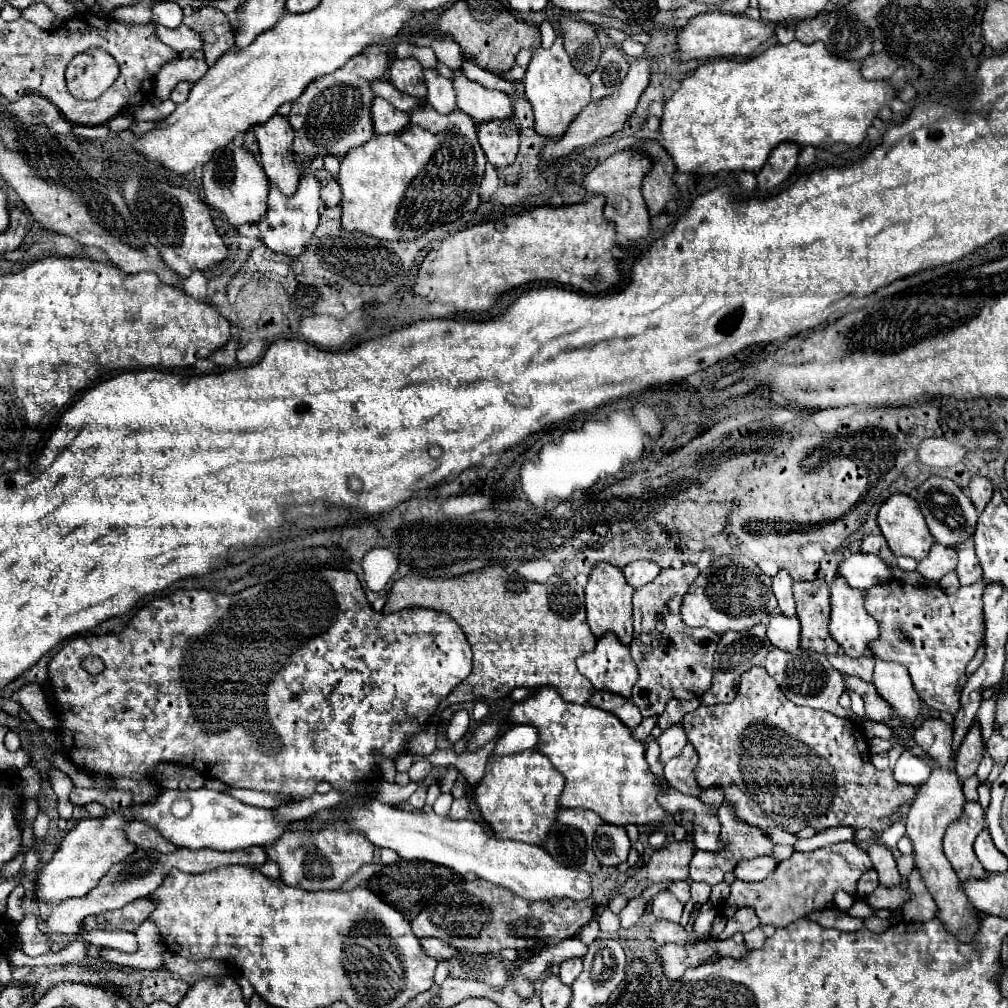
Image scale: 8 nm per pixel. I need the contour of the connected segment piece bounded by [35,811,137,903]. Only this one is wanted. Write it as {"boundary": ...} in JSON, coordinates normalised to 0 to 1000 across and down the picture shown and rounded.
{"boundary":[[[108,805],[102,811],[90,811],[78,814],[63,832],[53,852],[39,862],[37,870],[37,892],[61,896],[70,890],[82,890],[86,884],[96,880],[98,872],[108,864],[112,856],[118,856],[126,848],[130,848],[136,840],[126,832],[124,826],[126,813],[114,805]]]}

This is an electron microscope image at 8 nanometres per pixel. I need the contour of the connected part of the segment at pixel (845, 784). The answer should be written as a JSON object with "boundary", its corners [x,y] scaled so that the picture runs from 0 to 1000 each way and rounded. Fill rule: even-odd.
{"boundary":[[[745,662],[743,666],[739,666],[735,670],[733,676],[733,684],[731,684],[731,691],[725,697],[719,699],[695,699],[693,703],[686,705],[684,709],[680,709],[678,713],[678,721],[682,725],[684,737],[689,741],[691,749],[693,749],[693,757],[691,757],[691,777],[695,781],[707,781],[707,779],[715,779],[719,783],[719,793],[723,793],[727,797],[727,801],[731,801],[731,811],[739,813],[739,816],[751,818],[755,822],[763,822],[763,820],[775,820],[783,826],[791,826],[793,822],[797,822],[799,818],[814,824],[814,822],[822,822],[822,820],[834,820],[834,818],[842,818],[848,822],[856,822],[862,820],[864,824],[872,826],[878,824],[880,820],[884,820],[884,816],[890,813],[890,801],[894,797],[898,797],[898,793],[906,793],[908,791],[908,781],[906,779],[894,779],[886,773],[884,765],[870,765],[864,757],[864,749],[862,749],[862,739],[860,733],[856,733],[854,723],[850,721],[848,715],[824,709],[820,705],[814,703],[803,703],[803,701],[791,701],[787,699],[771,682],[771,678],[763,672],[763,668],[759,666],[759,662]]]}

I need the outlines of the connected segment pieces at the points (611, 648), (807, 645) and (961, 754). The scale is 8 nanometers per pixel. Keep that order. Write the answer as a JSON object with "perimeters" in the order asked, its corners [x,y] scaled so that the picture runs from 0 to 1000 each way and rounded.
{"perimeters":[[[[608,628],[594,632],[592,642],[572,654],[572,664],[588,678],[590,684],[606,686],[618,691],[626,689],[626,684],[634,672],[624,640],[616,638]]],[[[818,576],[787,578],[797,644],[830,648],[834,642],[822,630],[822,580]]],[[[967,715],[949,745],[949,769],[955,773],[963,771],[969,765],[975,749],[977,749],[977,735],[973,729],[973,721]]]]}

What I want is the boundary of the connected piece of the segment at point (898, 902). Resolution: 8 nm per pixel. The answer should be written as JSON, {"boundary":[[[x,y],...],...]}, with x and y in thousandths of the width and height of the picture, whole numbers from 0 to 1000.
{"boundary":[[[872,878],[864,888],[858,890],[860,896],[866,900],[866,902],[894,902],[902,892],[904,892],[904,886],[900,880],[896,878],[888,878],[888,880],[878,880],[878,878]]]}

